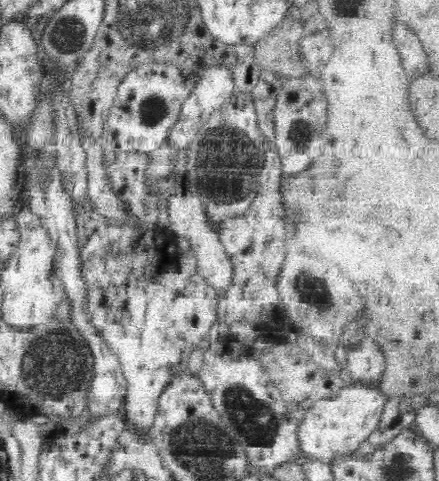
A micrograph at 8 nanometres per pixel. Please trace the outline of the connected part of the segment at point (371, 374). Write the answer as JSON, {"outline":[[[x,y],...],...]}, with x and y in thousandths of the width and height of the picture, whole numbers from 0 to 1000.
{"outline":[[[820,694],[820,713],[802,730],[781,730],[781,767],[793,792],[852,792],[863,798],[870,792],[877,742],[850,705],[829,705]]]}

